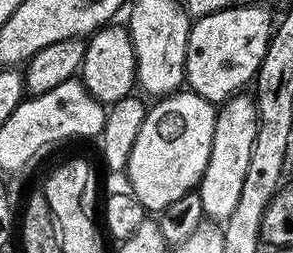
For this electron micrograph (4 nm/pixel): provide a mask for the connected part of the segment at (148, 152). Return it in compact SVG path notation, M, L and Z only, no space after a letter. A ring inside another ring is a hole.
M182 89L163 96L153 108L145 112L142 127L138 131L134 147L130 153L130 161L125 167L125 174L131 185L131 194L149 212L159 213L164 208L174 204L180 197L197 190L202 173L213 148L214 129L217 124L217 106L189 89Z

